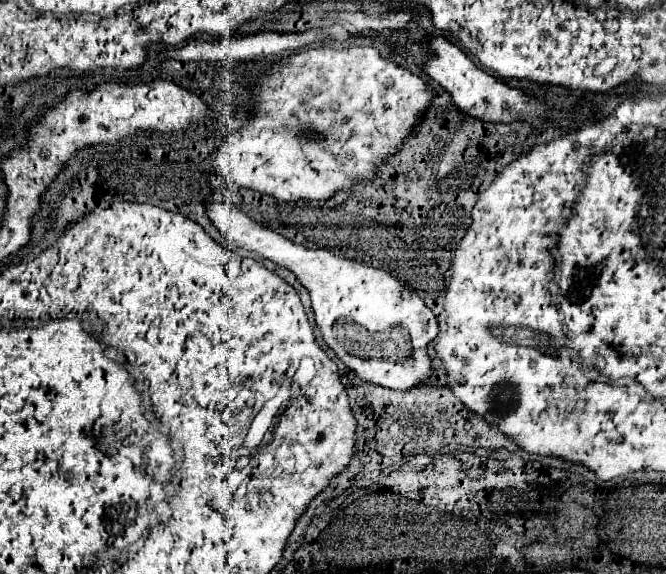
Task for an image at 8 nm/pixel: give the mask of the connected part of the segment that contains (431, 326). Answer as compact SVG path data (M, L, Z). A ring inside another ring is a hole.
M213 203L207 207L213 225L235 245L257 251L265 259L287 267L297 275L311 295L315 321L325 343L357 377L367 383L409 391L433 377L429 343L439 335L439 323L433 311L383 269L365 267L347 257L337 257L325 249L305 249L283 235L265 229L229 203ZM347 321L347 325L343 325Z

